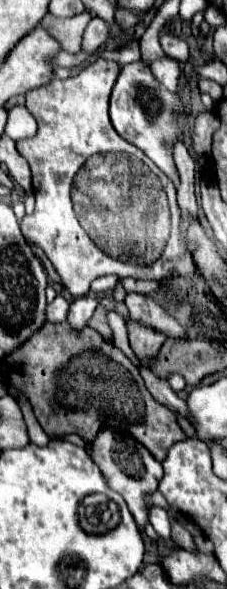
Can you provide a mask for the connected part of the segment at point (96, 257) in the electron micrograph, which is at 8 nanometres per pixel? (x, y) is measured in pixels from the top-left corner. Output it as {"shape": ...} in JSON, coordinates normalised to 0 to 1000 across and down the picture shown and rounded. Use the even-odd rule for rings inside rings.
{"shape":[[[436,98],[295,136],[242,132],[225,143],[119,156],[119,183],[154,197],[172,221],[145,234],[110,234],[75,241],[75,258],[128,275],[145,295],[145,323],[163,336],[154,360],[93,374],[101,401],[189,424],[189,431],[260,465],[278,489],[330,506],[374,503],[392,496],[401,479],[471,465],[515,465],[524,472],[577,469],[612,475],[718,475],[736,462],[780,462],[789,469],[833,469],[833,472],[859,465],[859,448],[841,441],[841,431],[815,424],[815,414],[789,404],[775,319],[612,251],[515,231],[507,217],[489,214],[471,187],[480,187],[480,163],[498,143],[515,136],[515,122],[524,112],[507,105],[471,105]],[[401,265],[604,265],[674,292],[674,306],[709,309],[744,345],[753,390],[736,414],[683,445],[559,448],[507,441],[471,435],[454,424],[436,424],[419,411],[401,411],[383,394],[357,387],[313,350],[313,312],[339,289]]]}

